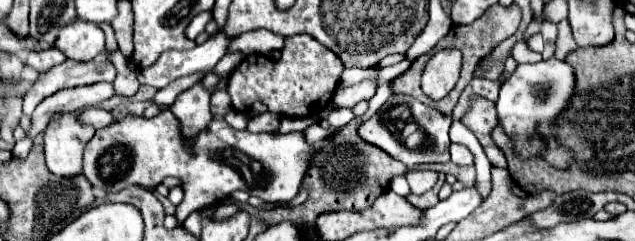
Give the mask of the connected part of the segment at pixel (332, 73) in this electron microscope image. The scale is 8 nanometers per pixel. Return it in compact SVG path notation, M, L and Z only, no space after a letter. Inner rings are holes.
M296 34L286 38L280 60L272 60L262 54L246 56L240 66L228 78L228 94L232 106L238 112L248 112L254 102L264 102L270 112L280 116L318 116L324 110L338 86L338 78L344 66L336 54L326 50L308 34Z

